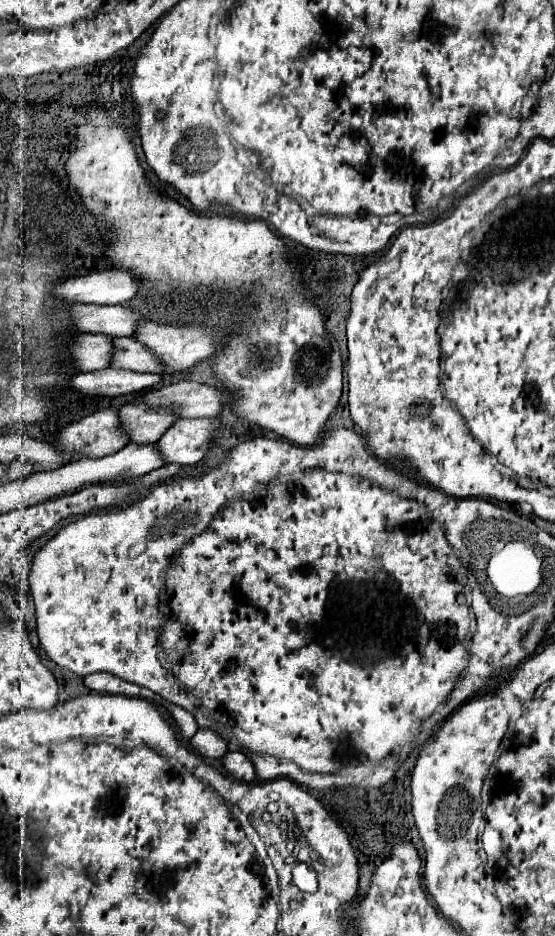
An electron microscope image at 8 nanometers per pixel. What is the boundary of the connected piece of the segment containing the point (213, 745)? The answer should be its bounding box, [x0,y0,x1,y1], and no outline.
[189,730,227,760]

